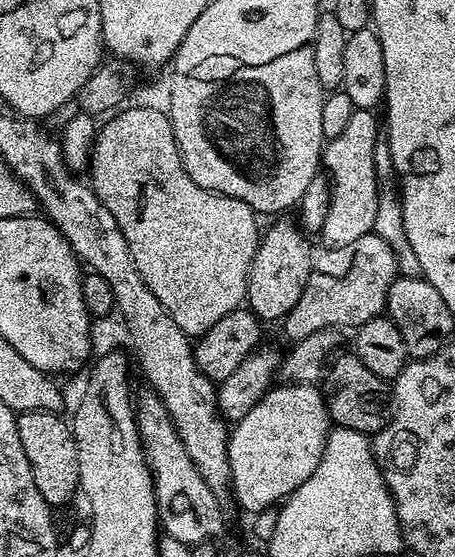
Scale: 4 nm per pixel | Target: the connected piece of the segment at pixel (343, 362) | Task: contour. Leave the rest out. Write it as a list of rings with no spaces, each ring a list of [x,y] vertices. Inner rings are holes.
[[[346,351],[343,357],[337,357],[329,362],[324,373],[324,396],[331,422],[337,428],[355,429],[367,435],[380,432],[392,412],[391,386],[383,378],[372,375],[353,352]]]

